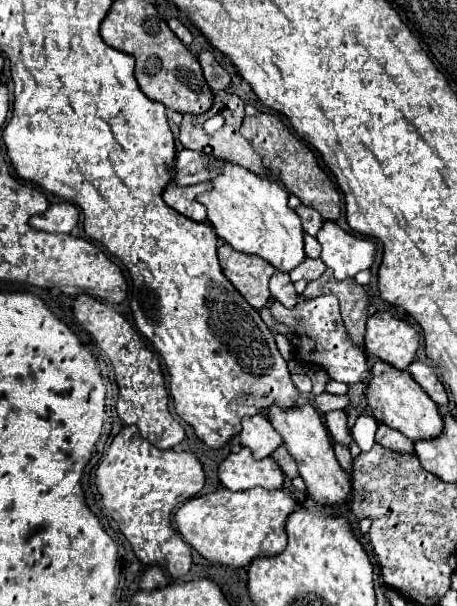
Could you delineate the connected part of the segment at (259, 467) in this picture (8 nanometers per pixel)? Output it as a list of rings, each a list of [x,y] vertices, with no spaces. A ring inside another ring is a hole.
[[[242,448],[238,454],[230,454],[218,468],[218,478],[224,488],[248,490],[254,486],[266,490],[278,490],[284,484],[284,472],[272,458],[254,460],[248,448]]]

